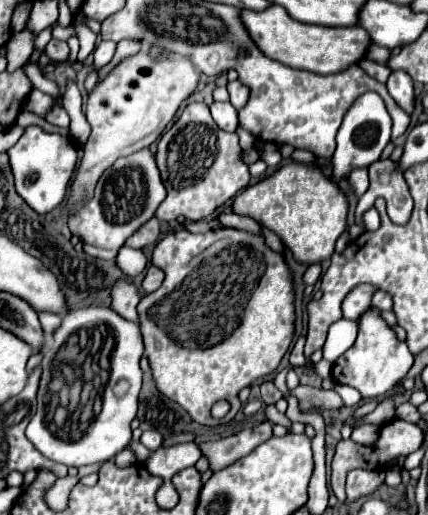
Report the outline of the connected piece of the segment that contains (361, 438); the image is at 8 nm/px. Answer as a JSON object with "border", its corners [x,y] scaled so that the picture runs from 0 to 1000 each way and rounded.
{"border":[[[839,825],[839,829],[825,833],[820,852],[829,860],[853,864],[853,860],[871,860],[871,852],[881,852],[881,841],[886,841],[886,829],[881,825]]]}

